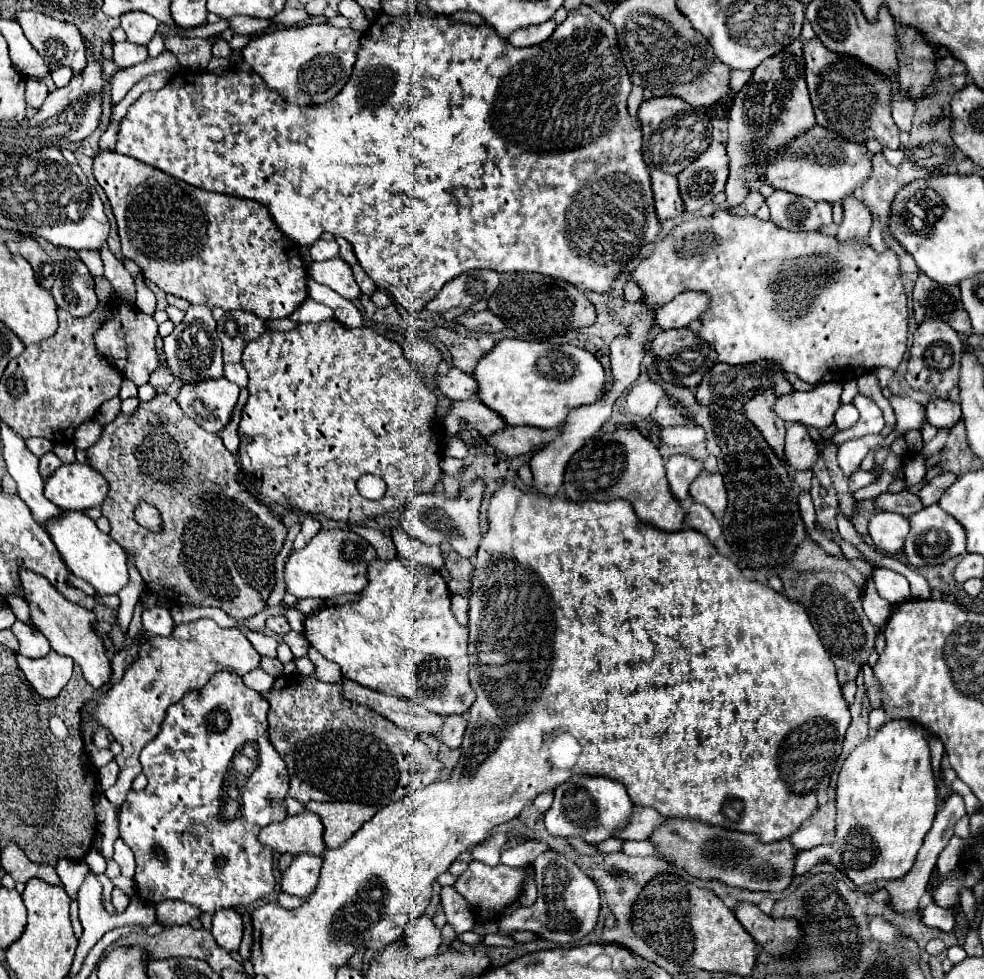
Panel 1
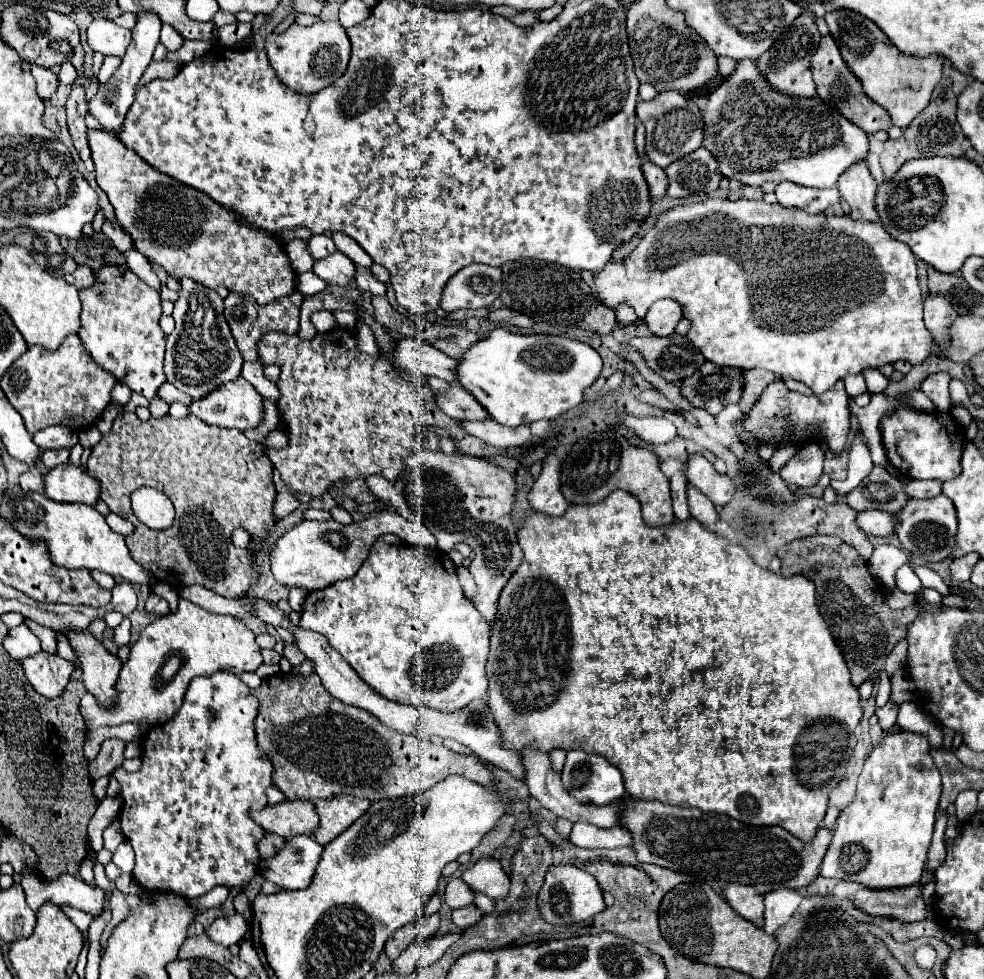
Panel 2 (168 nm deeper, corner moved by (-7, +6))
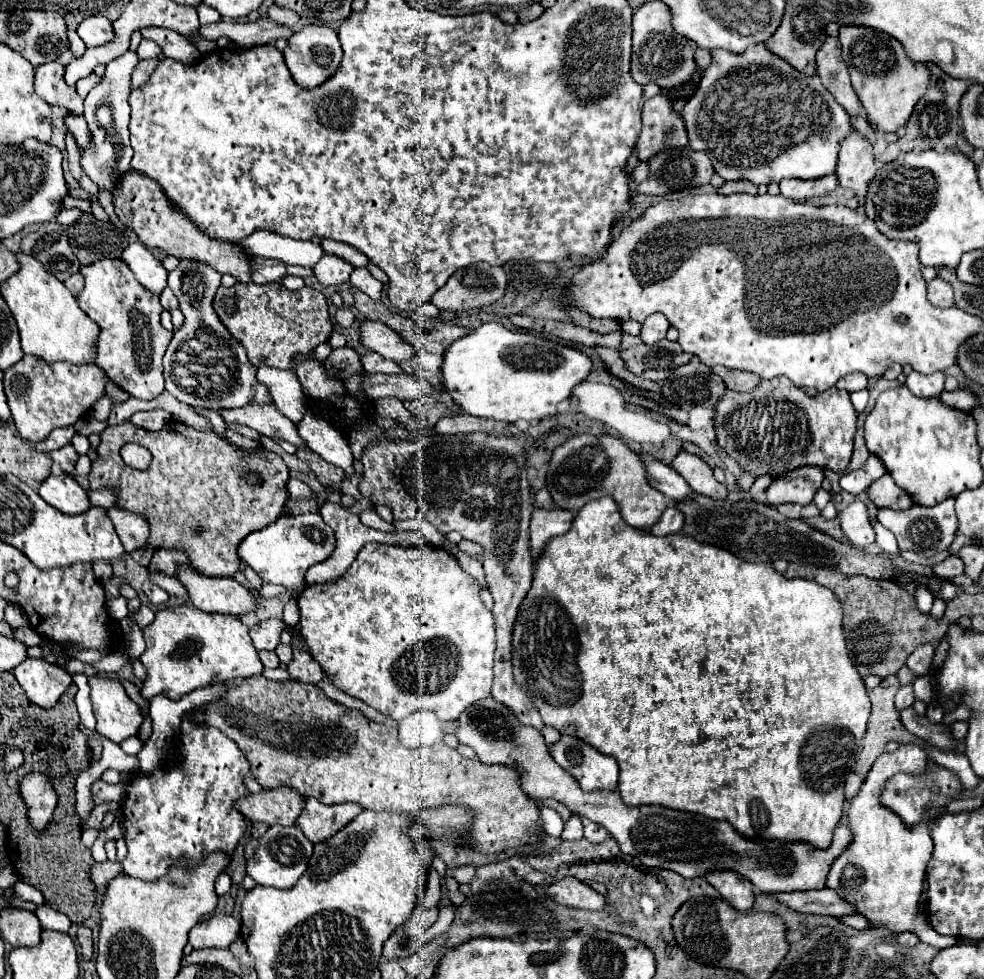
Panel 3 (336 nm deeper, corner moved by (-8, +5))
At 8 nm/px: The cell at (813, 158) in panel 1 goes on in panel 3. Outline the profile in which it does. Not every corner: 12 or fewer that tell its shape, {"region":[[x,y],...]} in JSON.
{"region":[[762,43],[682,109],[726,181],[832,175],[848,113]]}

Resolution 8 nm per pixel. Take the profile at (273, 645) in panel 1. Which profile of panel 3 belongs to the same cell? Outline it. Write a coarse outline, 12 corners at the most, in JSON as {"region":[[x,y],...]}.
{"region":[[268,619],[250,629],[258,651],[276,649],[282,619]]}

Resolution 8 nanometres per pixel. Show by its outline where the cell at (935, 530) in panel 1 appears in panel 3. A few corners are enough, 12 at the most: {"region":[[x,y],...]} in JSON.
{"region":[[954,499],[906,511],[878,509],[900,551],[946,551],[958,521]]}

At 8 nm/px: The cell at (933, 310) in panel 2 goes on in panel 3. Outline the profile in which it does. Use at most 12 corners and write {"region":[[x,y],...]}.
{"region":[[942,279],[928,283],[928,301],[934,307],[954,307],[952,287]]}

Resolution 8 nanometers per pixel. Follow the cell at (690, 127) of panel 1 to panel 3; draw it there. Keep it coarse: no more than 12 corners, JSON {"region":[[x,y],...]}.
{"region":[[666,95],[646,99],[640,161],[688,147],[684,119]]}

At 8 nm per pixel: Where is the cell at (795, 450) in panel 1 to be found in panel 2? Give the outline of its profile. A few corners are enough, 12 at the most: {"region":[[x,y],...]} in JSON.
{"region":[[809,442],[781,468],[779,476],[809,488],[823,474],[823,450]]}

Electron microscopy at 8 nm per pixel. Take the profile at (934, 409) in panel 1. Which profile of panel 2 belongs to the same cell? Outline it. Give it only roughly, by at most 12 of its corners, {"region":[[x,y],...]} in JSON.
{"region":[[935,372],[921,382],[921,390],[939,412],[951,408],[947,372]]}

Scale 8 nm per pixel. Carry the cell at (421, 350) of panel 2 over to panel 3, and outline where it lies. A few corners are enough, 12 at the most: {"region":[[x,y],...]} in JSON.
{"region":[[380,321],[362,325],[360,341],[394,363],[416,349]]}

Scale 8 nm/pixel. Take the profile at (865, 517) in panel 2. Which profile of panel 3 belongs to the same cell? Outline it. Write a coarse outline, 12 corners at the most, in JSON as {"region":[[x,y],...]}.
{"region":[[862,501],[840,511],[846,537],[860,549],[876,541]]}

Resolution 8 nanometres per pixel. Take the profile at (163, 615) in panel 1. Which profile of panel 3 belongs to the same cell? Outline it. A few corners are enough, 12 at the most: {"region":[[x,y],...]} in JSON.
{"region":[[144,583],[142,591],[152,605],[168,601],[168,593],[154,583]]}

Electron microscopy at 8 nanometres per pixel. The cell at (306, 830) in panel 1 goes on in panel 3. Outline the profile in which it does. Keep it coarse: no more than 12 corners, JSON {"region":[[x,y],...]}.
{"region":[[290,787],[236,801],[254,823],[290,827],[304,797]]}

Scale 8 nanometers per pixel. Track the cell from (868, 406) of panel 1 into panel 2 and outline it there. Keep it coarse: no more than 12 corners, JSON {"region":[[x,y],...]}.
{"region":[[847,376],[845,390],[849,396],[867,392],[863,376]]}

